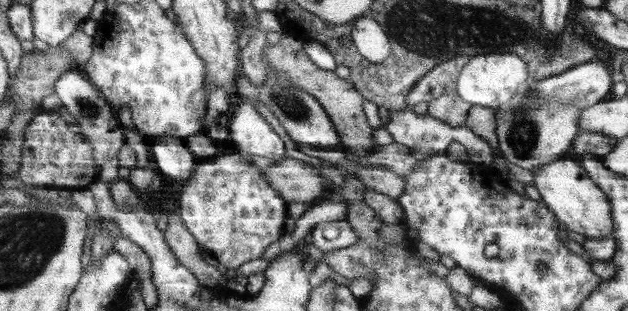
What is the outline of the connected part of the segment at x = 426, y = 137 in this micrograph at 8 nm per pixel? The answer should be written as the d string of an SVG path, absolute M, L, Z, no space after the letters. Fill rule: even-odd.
M410 109L406 111L391 111L389 112L389 119L389 122L384 127L388 129L388 131L390 131L390 134L392 134L392 136L394 137L395 143L402 144L408 149L412 149L415 158L420 161L424 161L436 155L447 155L446 149L448 149L448 147L450 147L450 144L454 142L459 142L460 144L462 144L469 151L470 162L474 162L476 164L489 166L493 163L494 159L496 159L496 153L500 153L500 155L502 156L501 152L496 152L496 150L494 150L494 148L492 148L492 146L490 146L488 142L482 139L482 137L476 135L476 133L474 133L474 131L472 131L470 127L450 126L442 122L442 120L438 120L438 118L430 116L428 113L418 116L416 115L416 113L414 113L414 111L411 111Z

